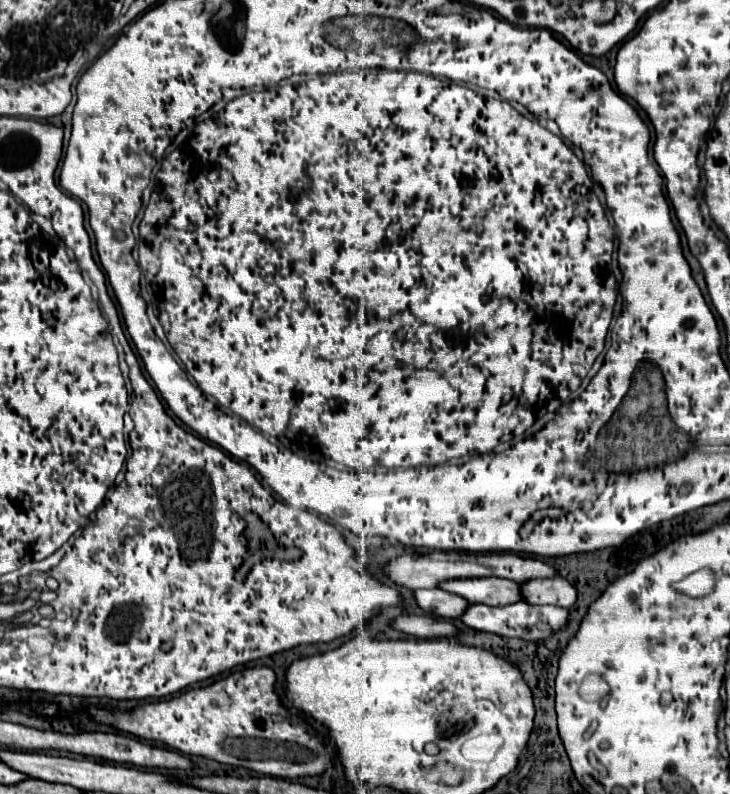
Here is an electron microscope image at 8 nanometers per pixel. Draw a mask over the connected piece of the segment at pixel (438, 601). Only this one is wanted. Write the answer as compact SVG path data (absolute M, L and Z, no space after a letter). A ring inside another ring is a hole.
M440 588L416 590L414 600L426 614L446 618L446 620L458 618L468 608L468 602L464 598L454 596L450 592L442 592Z

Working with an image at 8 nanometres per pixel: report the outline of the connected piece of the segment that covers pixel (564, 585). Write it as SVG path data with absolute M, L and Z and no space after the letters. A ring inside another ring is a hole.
M562 576L526 580L520 584L520 594L522 594L522 600L528 602L530 606L552 604L560 608L570 608L578 596L576 588Z

